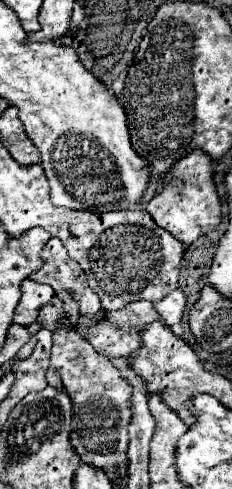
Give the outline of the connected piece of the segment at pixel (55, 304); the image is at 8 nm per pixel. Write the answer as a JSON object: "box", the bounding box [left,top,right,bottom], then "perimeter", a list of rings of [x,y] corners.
{"box":[38,296,72,330],"perimeter":[[[54,296],[42,310],[38,320],[44,324],[44,328],[48,330],[56,330],[56,324],[60,324],[60,320],[64,320],[66,328],[72,328],[72,324],[68,322],[68,314],[62,308],[62,300],[58,296]]]}

